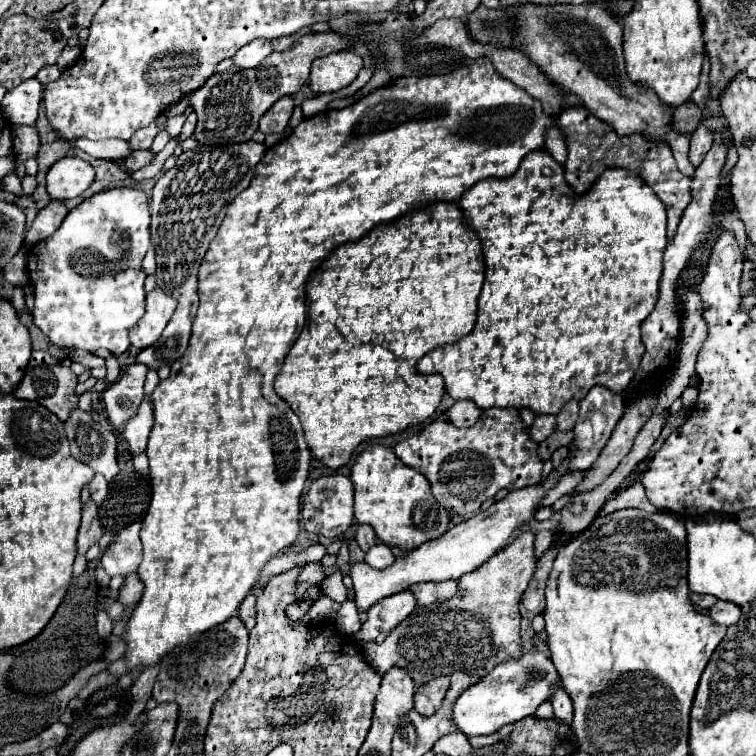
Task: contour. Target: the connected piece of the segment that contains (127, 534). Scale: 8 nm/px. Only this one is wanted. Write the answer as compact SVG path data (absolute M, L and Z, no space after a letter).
M140 523L124 527L110 547L102 553L100 563L108 575L128 575L138 569L142 561L142 543L140 543Z

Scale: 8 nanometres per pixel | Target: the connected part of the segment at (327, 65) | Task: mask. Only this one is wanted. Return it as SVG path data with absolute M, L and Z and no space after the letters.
M340 51L326 55L312 63L310 89L314 95L334 93L348 87L362 69L362 59L354 51Z

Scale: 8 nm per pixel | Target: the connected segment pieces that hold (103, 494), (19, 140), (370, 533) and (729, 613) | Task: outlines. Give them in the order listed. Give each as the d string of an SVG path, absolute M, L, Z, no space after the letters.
M96 475L92 481L90 481L90 495L92 495L92 499L100 505L100 503L104 503L104 499L108 497L108 481L102 477L102 475Z
M34 125L30 127L16 127L12 133L14 139L14 155L16 161L26 161L30 157L36 157L38 149L40 149L40 139L38 139L38 131Z
M358 525L356 529L356 543L360 545L362 551L368 551L376 543L376 533L368 525Z
M716 601L712 605L712 609L708 609L708 615L712 617L714 623L718 625L734 625L740 617L740 607L734 605L734 603L728 603L728 601Z

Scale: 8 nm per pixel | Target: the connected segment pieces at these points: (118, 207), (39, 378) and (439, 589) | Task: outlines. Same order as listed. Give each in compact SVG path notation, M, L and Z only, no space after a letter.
M122 187L122 189L106 189L106 191L100 191L100 193L92 195L84 203L80 203L76 209L72 209L68 213L68 217L62 221L60 229L54 235L50 235L48 239L40 241L32 249L32 253L28 257L28 273L30 273L30 281L34 285L34 301L36 301L34 303L34 311L32 311L34 325L54 345L58 345L58 347L66 347L66 349L86 349L86 351L94 351L98 347L104 347L104 349L108 349L114 355L126 353L128 347L130 347L128 331L144 315L144 299L146 299L144 279L146 279L146 273L142 269L142 259L144 259L148 247L150 247L150 211L148 211L148 197L146 197L146 193L142 193L138 189L128 189L128 187Z
M34 351L32 353L32 359L28 363L26 375L24 375L22 383L16 387L14 395L18 399L38 401L44 407L48 407L54 415L58 415L58 419L66 421L68 415L78 407L76 385L78 385L78 377L68 367L64 367L62 363L52 363L52 355L48 351Z
M444 581L444 583L418 583L416 587L410 587L412 595L416 597L418 605L432 605L446 601L456 595L458 581Z

